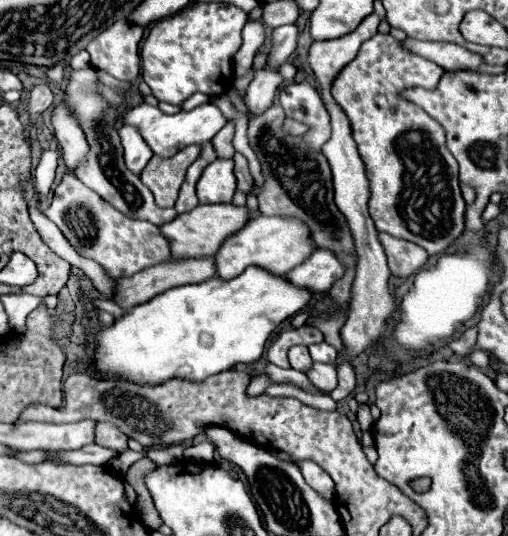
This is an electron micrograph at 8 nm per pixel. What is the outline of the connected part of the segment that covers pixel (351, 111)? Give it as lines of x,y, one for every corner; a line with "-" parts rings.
376,33
362,43
356,59
336,75
330,87
350,121
352,139
366,165
372,193
370,215
376,229
412,241
430,255
446,251
462,235
466,203
460,193
458,163
446,149
444,129
398,95
408,87
432,89
442,75
444,69
436,63
406,51
392,35

